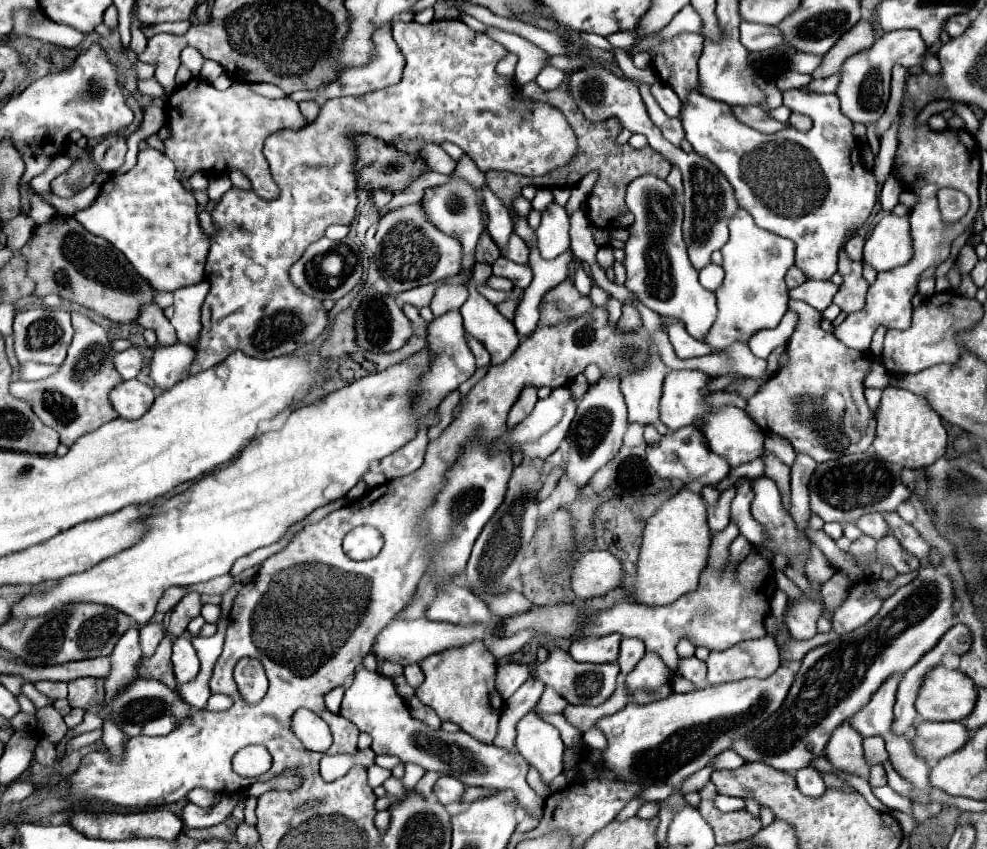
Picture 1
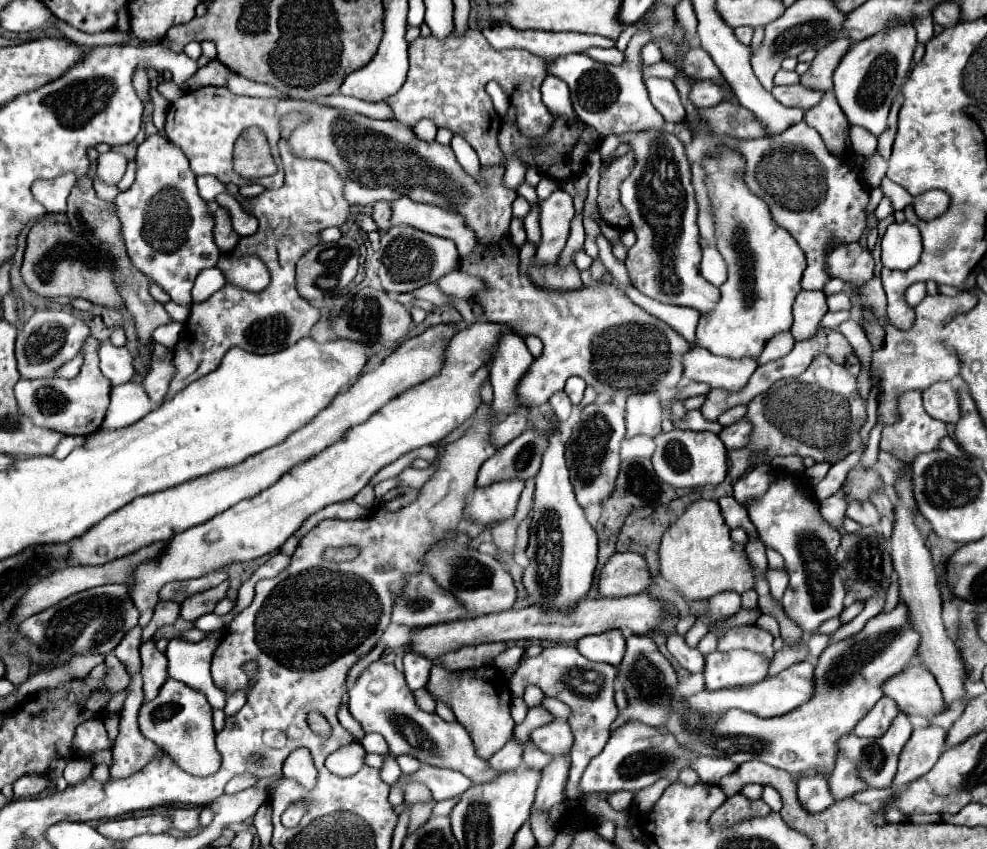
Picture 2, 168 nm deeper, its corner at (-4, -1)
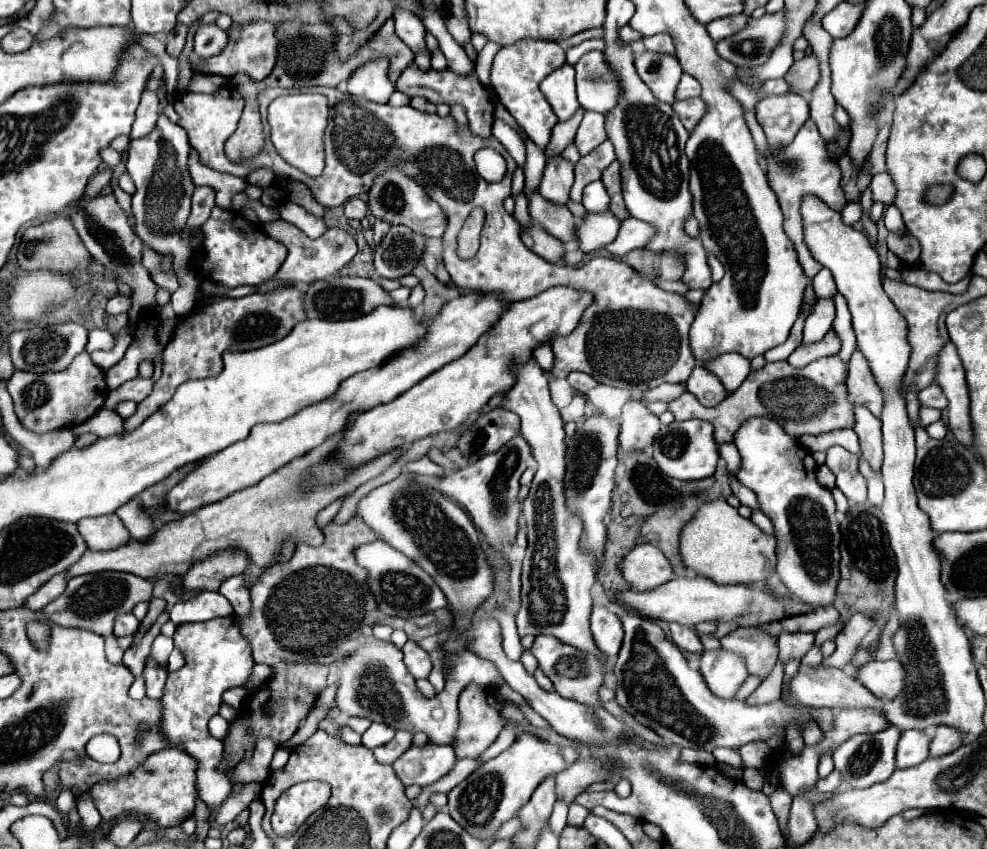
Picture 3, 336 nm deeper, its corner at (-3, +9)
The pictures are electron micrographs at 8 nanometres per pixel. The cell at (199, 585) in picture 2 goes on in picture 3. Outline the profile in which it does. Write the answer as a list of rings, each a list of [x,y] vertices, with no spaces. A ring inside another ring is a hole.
[[[106,571],[106,573],[90,573],[82,577],[72,577],[68,581],[66,591],[52,603],[44,607],[44,613],[52,623],[64,627],[84,627],[102,637],[108,637],[114,627],[114,619],[120,613],[132,611],[132,607],[140,601],[152,599],[152,583],[142,577],[134,577],[130,573]]]

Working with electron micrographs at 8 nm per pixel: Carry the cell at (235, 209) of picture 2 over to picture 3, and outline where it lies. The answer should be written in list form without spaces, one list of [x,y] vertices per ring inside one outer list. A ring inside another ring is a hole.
[[[278,219],[274,223],[266,223],[262,225],[264,233],[270,235],[272,239],[280,241],[286,245],[288,249],[288,257],[284,261],[284,265],[280,267],[280,271],[276,273],[276,277],[272,277],[270,281],[258,285],[258,291],[260,293],[268,293],[268,291],[274,291],[278,287],[278,281],[302,281],[302,283],[314,283],[314,281],[320,281],[320,279],[328,279],[332,275],[336,275],[346,263],[350,263],[350,259],[356,255],[356,241],[354,237],[344,231],[344,229],[328,229],[322,237],[318,239],[310,239],[306,237],[298,227]]]

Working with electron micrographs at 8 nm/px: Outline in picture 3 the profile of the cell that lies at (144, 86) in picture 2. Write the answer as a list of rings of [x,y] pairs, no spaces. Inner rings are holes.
[[[144,91],[140,107],[136,111],[136,121],[134,121],[130,137],[136,139],[136,137],[144,137],[146,133],[150,133],[158,121],[158,115],[160,115],[160,105],[158,105],[156,93]]]

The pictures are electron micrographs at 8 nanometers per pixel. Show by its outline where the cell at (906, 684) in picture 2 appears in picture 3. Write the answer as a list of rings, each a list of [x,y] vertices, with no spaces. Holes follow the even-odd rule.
[[[898,659],[892,661],[868,661],[858,667],[854,677],[872,691],[878,699],[892,699],[904,689],[904,669]]]

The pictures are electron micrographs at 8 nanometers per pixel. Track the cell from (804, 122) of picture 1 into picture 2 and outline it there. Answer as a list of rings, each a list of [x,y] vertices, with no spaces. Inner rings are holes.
[[[827,91],[819,105],[805,111],[805,123],[819,131],[827,149],[835,155],[851,153],[849,123],[843,115],[833,91]]]

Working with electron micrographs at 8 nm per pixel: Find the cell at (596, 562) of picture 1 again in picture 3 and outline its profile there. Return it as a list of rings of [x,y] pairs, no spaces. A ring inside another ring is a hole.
[[[650,543],[636,545],[622,559],[620,569],[626,581],[636,587],[636,591],[650,591],[672,579],[670,561],[664,557],[664,553],[658,547]]]

